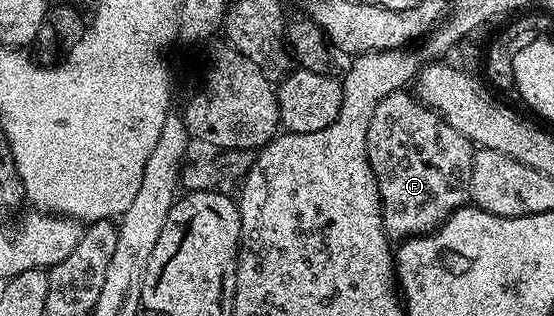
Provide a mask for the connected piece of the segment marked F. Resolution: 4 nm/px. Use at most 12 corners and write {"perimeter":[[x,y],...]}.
{"perimeter":[[408,89],[367,156],[393,240],[470,201],[475,147]]}

